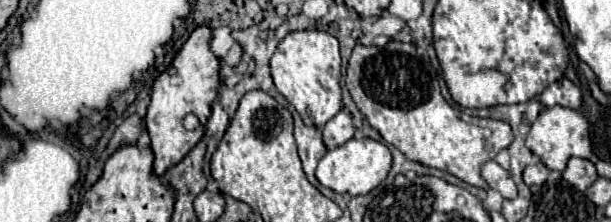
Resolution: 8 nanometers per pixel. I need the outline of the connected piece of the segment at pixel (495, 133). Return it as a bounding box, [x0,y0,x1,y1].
[346,39,514,187]

